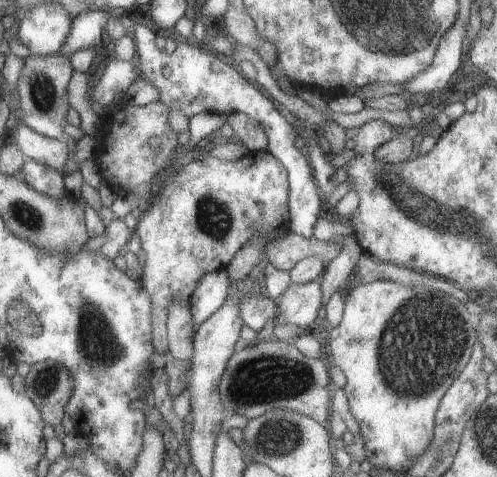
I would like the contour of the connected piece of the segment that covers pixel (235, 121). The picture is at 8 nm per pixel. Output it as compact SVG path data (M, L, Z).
M230 112L226 122L231 126L234 135L245 144L251 153L266 150L267 139L260 124L242 112Z

